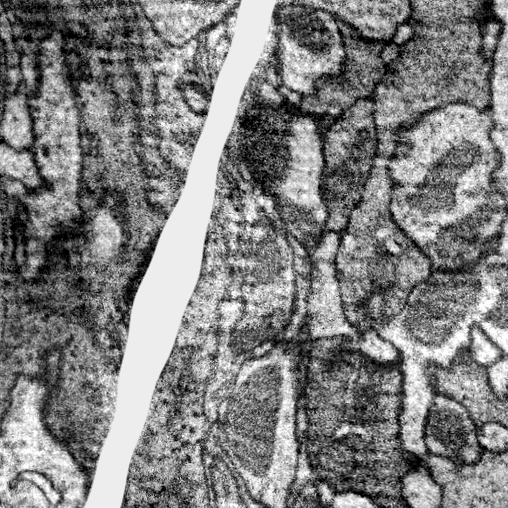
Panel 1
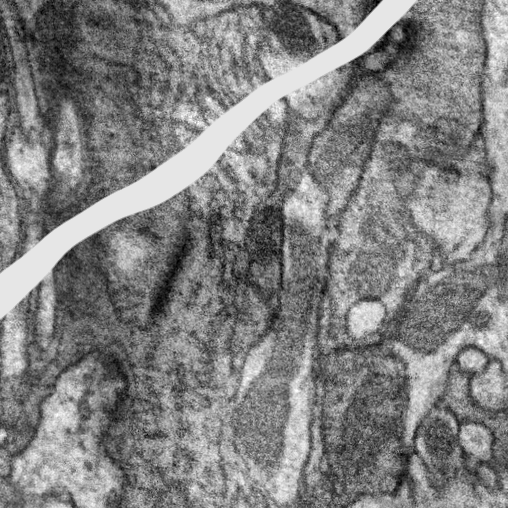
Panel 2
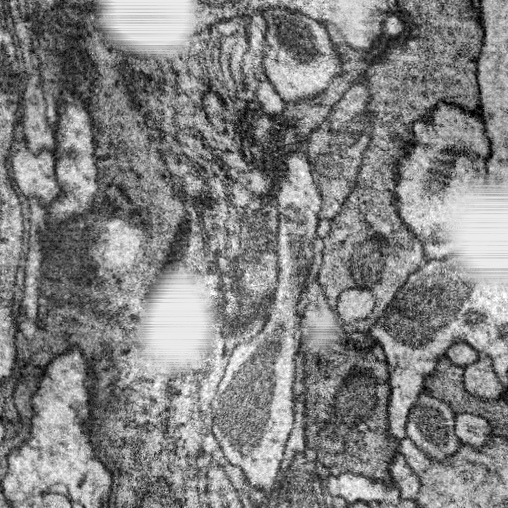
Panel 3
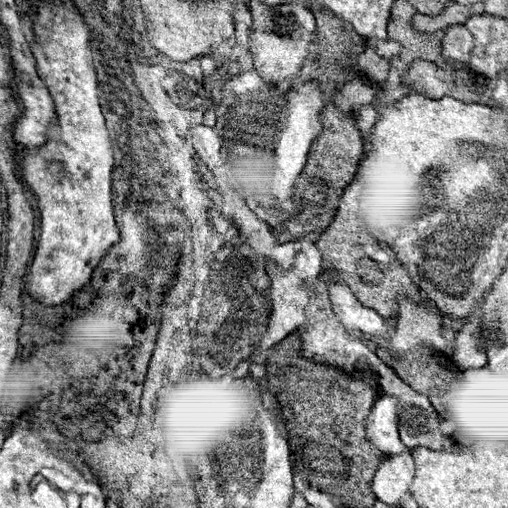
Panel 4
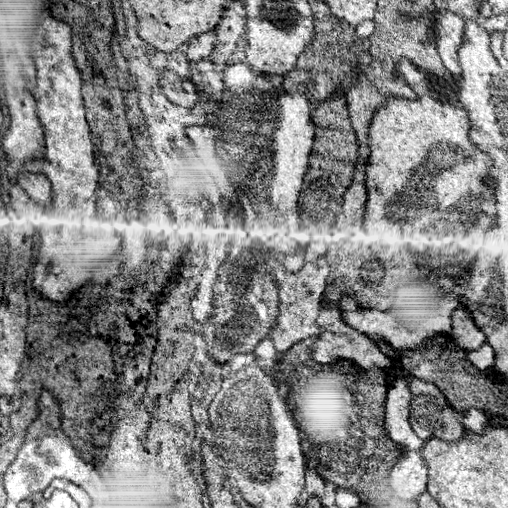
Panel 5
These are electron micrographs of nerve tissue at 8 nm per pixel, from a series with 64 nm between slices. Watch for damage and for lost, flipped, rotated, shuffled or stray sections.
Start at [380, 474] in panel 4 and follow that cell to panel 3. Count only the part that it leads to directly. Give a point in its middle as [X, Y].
[408, 481]

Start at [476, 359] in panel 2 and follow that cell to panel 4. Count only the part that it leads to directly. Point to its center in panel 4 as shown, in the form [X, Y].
[470, 354]

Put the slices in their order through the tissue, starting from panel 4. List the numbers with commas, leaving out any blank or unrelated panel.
4, 5, 1, 3, 2

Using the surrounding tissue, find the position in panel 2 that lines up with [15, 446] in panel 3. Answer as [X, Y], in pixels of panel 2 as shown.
[17, 449]

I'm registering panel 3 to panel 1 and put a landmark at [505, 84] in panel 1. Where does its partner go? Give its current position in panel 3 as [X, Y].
[497, 77]

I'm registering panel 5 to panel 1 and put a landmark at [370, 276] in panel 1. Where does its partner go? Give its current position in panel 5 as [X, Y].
[358, 277]

